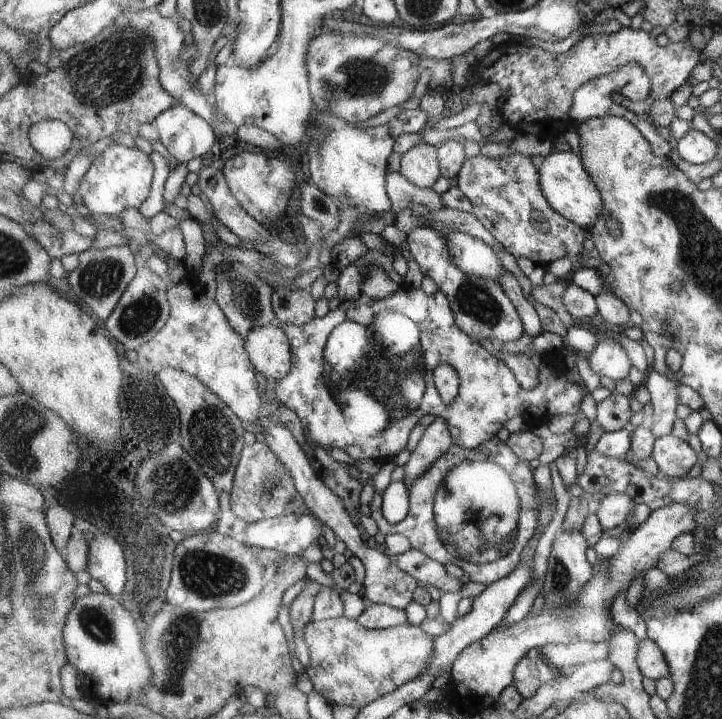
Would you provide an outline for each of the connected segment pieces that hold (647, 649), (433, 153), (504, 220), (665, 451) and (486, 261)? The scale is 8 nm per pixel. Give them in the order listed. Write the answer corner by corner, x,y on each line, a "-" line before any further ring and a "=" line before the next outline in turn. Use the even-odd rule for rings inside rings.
649,638
641,640
638,649
638,666
643,677
657,682
660,679
671,677
668,660
661,648
=
429,143
413,146
403,155
400,172
413,185
431,189
442,176
437,148
=
519,152
512,153
507,157
490,157
479,154
466,160
453,184
457,185
465,197
469,199
473,207
472,214
481,220
487,230
513,257
530,259
542,268
551,262
557,262
560,258
565,258
565,256
572,261
584,261
590,258
583,249
583,244
587,240
584,228
553,209
541,189
540,170
535,168
530,156
=
672,435
659,437
652,455
662,475
685,476
697,463
695,450
=
460,231
446,236
449,253
457,267
468,274
495,280
501,285
500,279
506,270
497,258
495,249
483,240

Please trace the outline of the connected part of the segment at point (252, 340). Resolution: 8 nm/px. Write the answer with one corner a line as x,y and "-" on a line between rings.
279,323
253,328
245,340
245,349
256,372
263,374
266,379
274,378
277,382
291,373
292,346

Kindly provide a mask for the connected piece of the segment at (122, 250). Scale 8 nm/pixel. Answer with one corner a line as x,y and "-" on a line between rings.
124,245
103,250
90,249
78,255
78,259
80,262
77,268
68,275
74,294
88,311
102,320
107,320
120,305
125,290
128,290
130,283
137,277
136,256
129,245

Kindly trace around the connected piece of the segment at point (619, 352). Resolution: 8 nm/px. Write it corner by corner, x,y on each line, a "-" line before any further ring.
611,330
609,337
600,340
597,349
589,359
591,369
598,375
607,376
616,382
627,379
634,367
627,350
615,337
615,330

